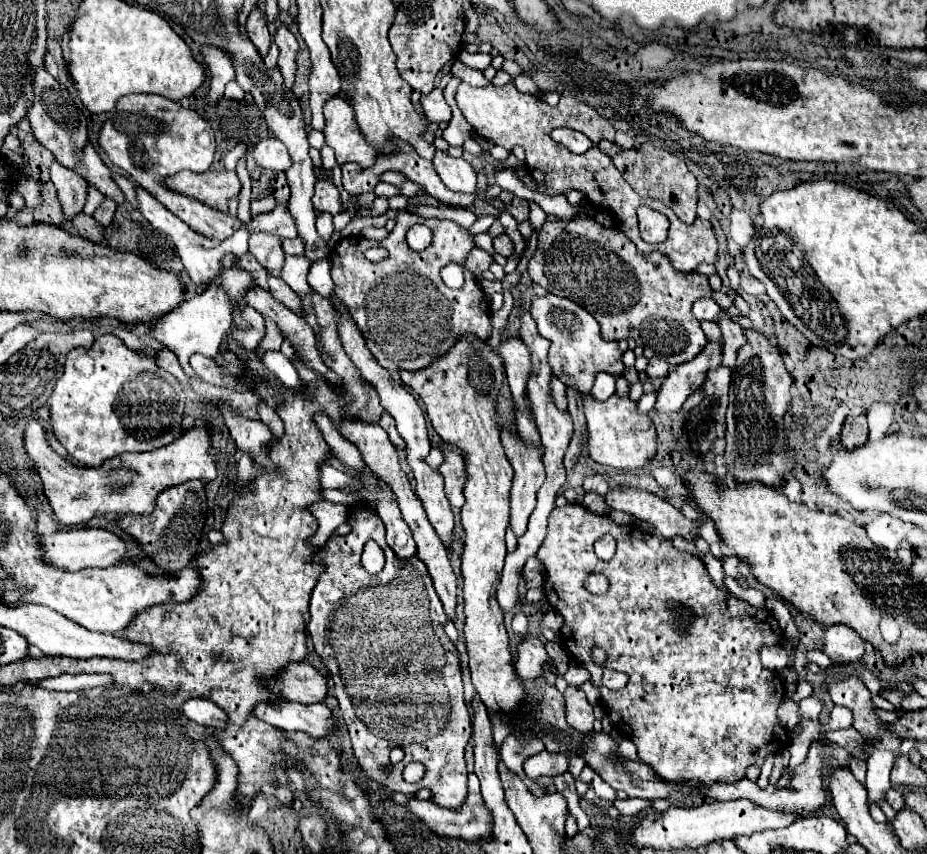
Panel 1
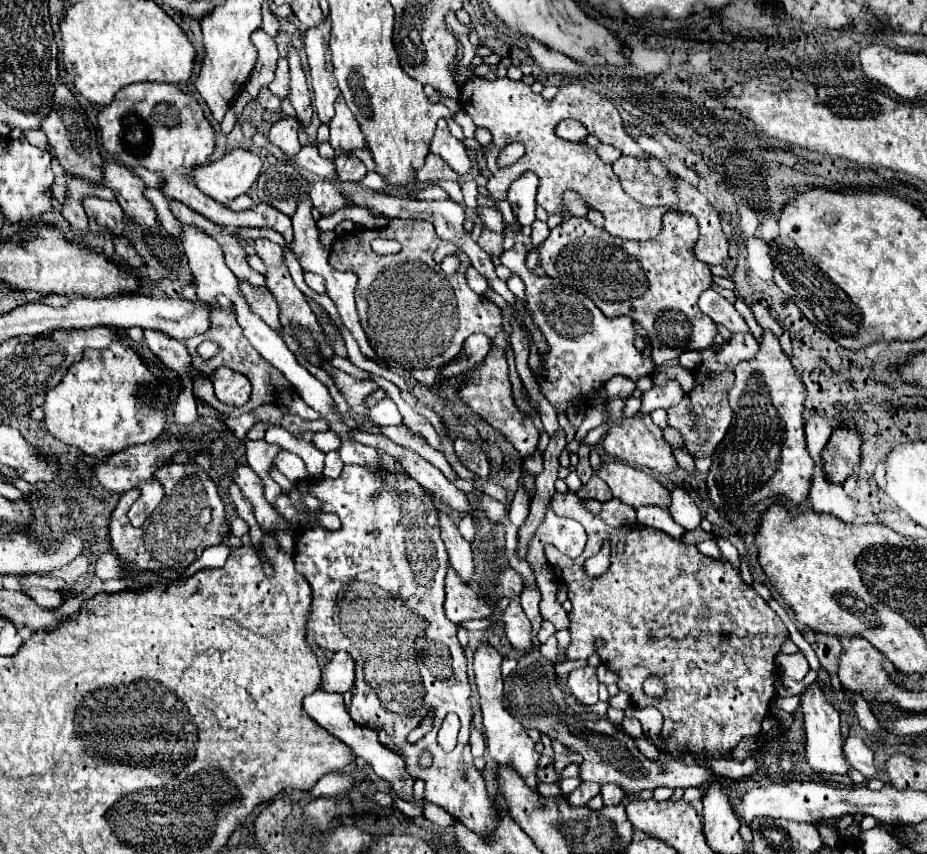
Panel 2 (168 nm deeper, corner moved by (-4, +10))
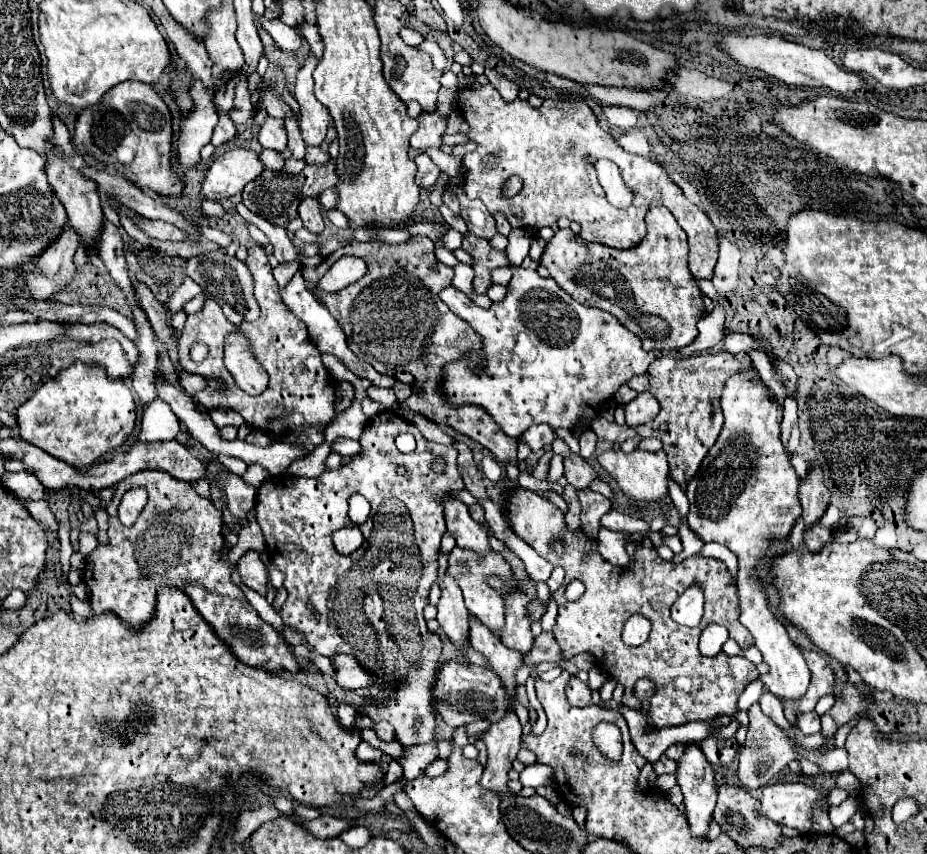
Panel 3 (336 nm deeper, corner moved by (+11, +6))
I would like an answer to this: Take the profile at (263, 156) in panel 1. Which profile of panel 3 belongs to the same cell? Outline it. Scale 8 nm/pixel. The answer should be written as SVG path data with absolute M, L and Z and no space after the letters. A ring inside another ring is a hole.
M266 118L266 122L260 128L258 140L264 148L272 148L276 152L282 152L286 148L286 130L284 130L284 120L276 118Z

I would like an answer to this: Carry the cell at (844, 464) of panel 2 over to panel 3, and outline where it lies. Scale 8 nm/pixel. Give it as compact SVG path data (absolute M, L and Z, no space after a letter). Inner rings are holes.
M820 462L810 464L810 472L806 478L800 480L800 504L802 504L802 518L808 526L812 526L826 510L830 502L830 490L824 482L824 472Z

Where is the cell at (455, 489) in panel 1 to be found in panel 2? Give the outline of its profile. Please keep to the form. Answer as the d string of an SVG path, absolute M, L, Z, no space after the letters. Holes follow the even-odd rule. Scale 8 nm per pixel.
M459 438L459 440L455 440L455 452L459 456L459 462L467 470L477 474L479 478L487 478L489 476L489 458L477 444Z

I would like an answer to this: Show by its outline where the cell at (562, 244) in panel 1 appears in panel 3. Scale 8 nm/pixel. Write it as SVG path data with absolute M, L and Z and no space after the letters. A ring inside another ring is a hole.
M652 208L646 214L646 236L644 240L628 250L608 248L602 244L590 244L582 240L578 234L574 234L570 228L556 230L552 240L546 244L544 254L540 258L540 266L544 266L550 272L550 278L556 280L556 284L566 290L574 300L578 300L582 306L600 308L616 316L630 332L634 332L642 340L644 350L658 350L658 352L672 352L678 348L684 348L692 344L698 336L696 322L702 318L702 292L698 288L696 278L688 270L688 244L686 234L672 216L668 208Z

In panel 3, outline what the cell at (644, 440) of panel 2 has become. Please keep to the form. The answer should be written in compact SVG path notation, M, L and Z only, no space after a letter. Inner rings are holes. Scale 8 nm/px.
M620 448L614 450L606 450L598 454L598 462L600 466L618 482L618 486L622 488L624 494L628 494L634 500L646 500L646 502L656 502L660 500L666 492L666 476L668 476L668 462L666 462L666 452L648 452L648 450L634 450L630 454L622 452Z

